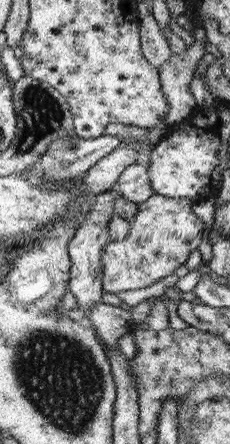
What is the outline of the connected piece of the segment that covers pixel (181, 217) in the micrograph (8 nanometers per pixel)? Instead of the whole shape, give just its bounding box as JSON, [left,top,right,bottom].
[102,193,205,294]

